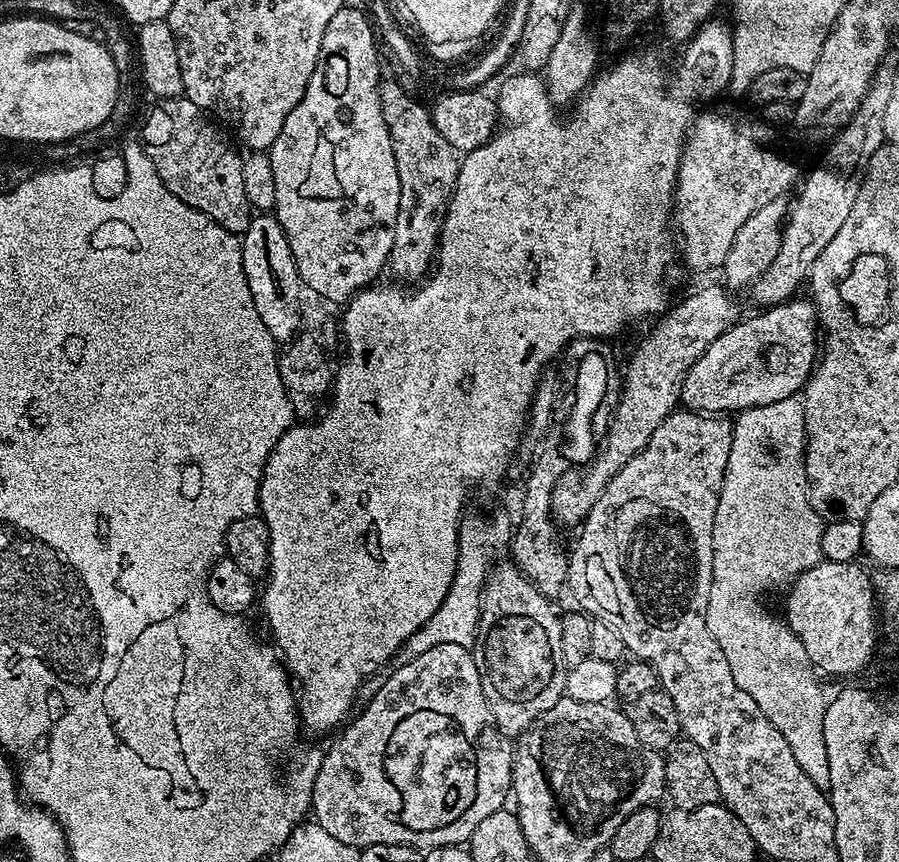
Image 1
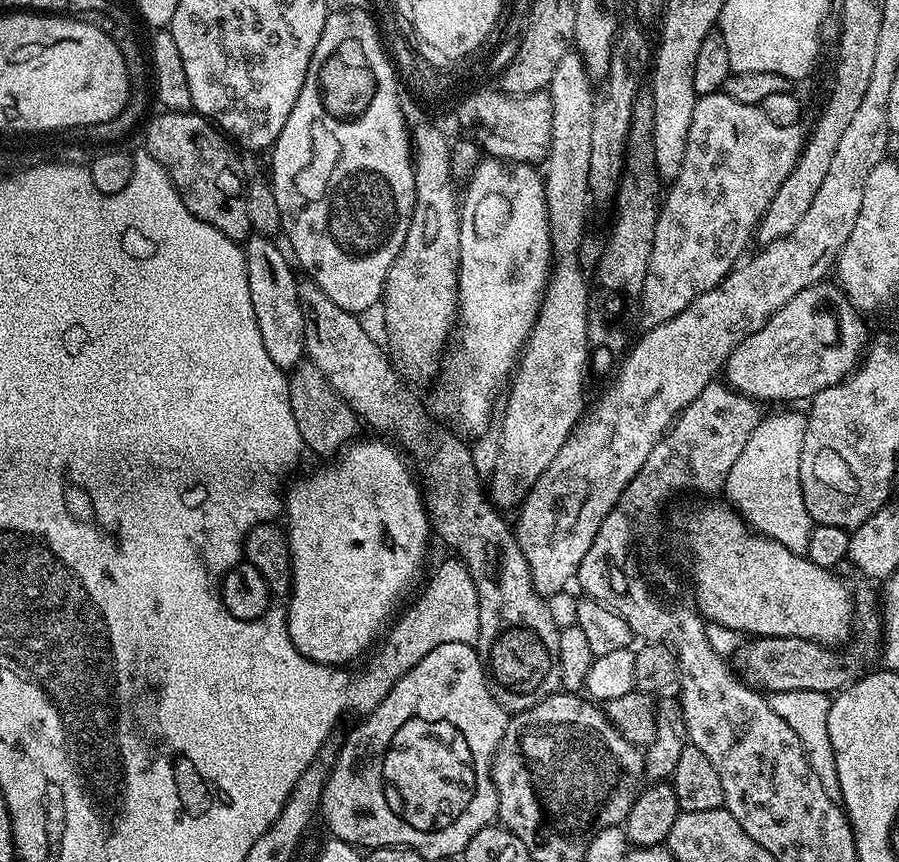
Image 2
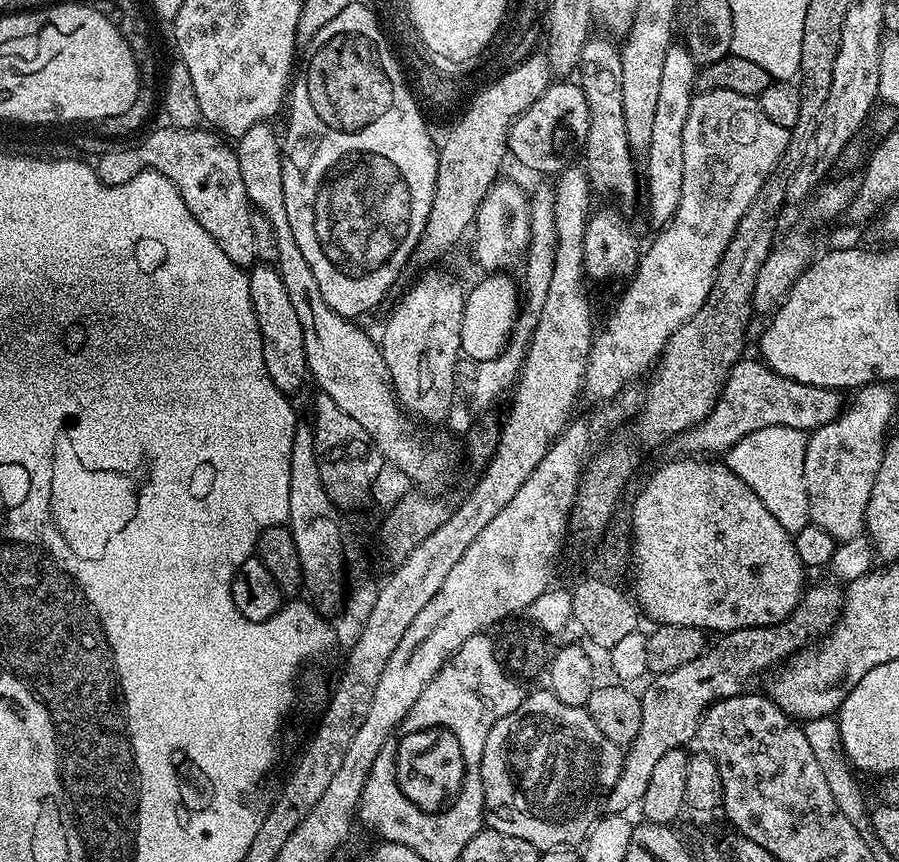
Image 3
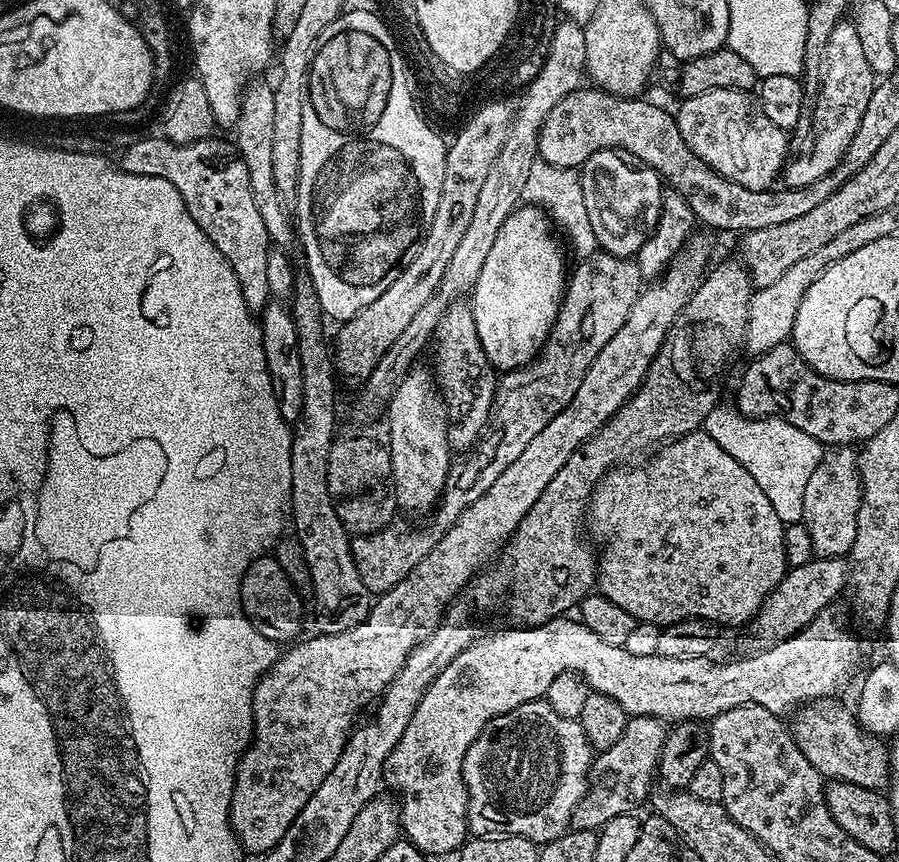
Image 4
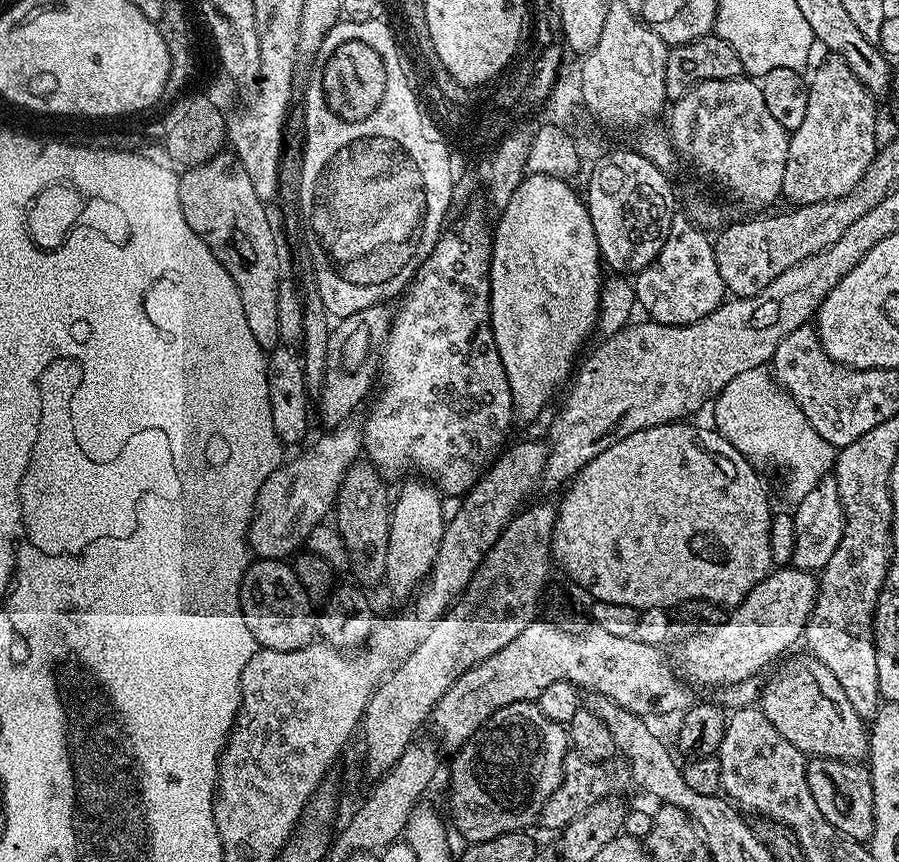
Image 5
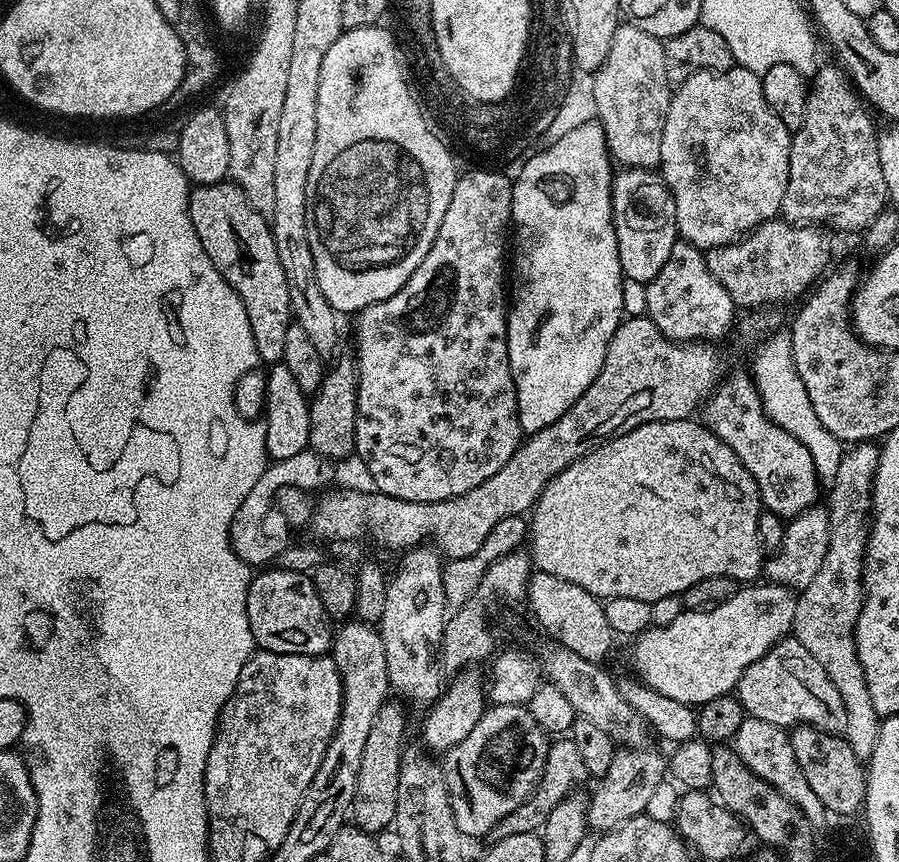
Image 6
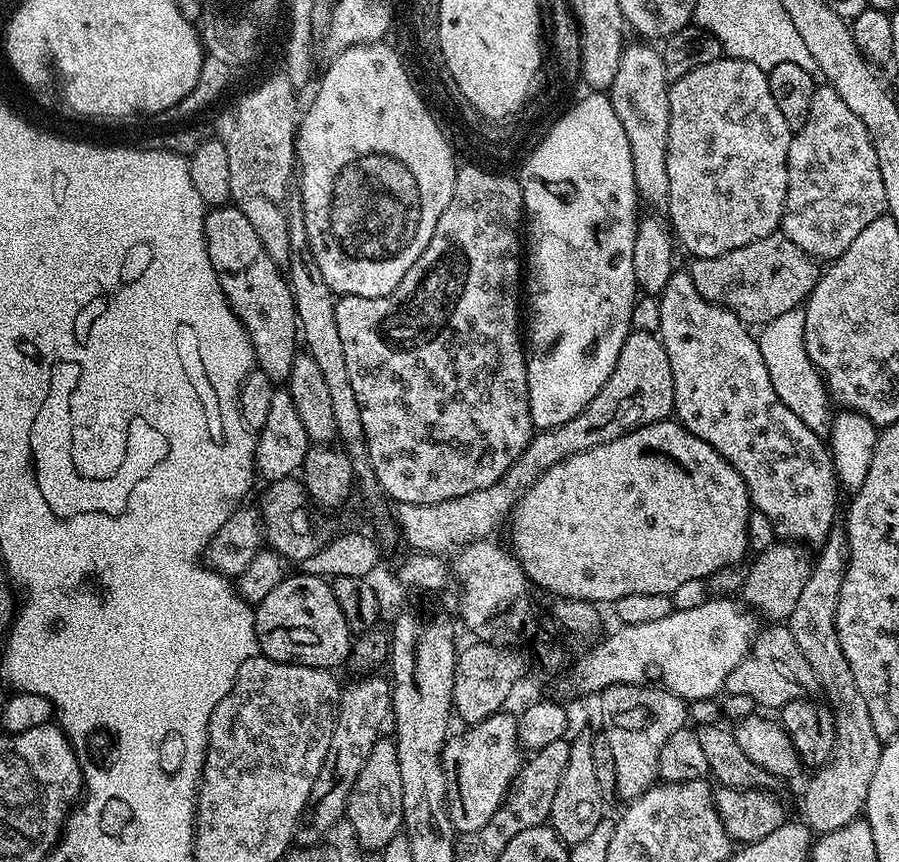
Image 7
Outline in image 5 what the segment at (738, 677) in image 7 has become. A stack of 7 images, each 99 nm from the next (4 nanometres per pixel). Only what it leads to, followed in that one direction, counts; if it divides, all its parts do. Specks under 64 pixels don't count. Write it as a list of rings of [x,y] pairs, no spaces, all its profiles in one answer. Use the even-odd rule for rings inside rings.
[[[811,656],[790,661],[769,684],[765,683],[758,697],[758,707],[770,718],[774,730],[805,757],[825,756],[860,762],[868,755],[869,725],[854,706],[850,706],[834,674]]]

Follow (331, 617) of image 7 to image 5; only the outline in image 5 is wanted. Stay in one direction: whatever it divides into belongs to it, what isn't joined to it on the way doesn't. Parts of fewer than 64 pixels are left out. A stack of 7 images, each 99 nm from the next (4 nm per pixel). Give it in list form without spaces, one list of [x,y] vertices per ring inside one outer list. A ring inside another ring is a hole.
[[[253,559],[240,583],[240,605],[246,626],[250,626],[250,634],[254,634],[260,648],[283,652],[302,650],[317,639],[317,613],[312,599],[302,590],[302,582],[298,582],[298,574],[291,563]]]

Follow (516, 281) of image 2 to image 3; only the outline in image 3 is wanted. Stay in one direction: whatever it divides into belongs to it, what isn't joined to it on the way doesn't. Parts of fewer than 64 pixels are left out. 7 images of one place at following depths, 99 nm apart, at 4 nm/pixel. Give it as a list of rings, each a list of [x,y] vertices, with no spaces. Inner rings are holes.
[[[501,179],[499,182],[493,183],[491,190],[486,194],[486,198],[482,198],[482,206],[478,206],[476,211],[476,223],[474,225],[474,236],[476,232],[476,260],[482,267],[488,268],[484,270],[502,270],[512,258],[512,256],[523,257],[528,251],[528,242],[530,236],[530,196],[526,191],[523,192],[518,185],[512,180]]]

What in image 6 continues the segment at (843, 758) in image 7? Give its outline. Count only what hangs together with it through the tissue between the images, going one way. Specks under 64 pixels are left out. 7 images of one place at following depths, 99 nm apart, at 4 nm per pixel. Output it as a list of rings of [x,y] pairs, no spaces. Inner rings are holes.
[[[856,442],[838,462],[838,478],[834,478],[826,492],[830,546],[814,582],[810,582],[810,586],[806,586],[796,597],[791,630],[794,639],[814,654],[814,659],[820,663],[822,670],[826,670],[830,682],[838,686],[842,706],[846,706],[846,726],[842,735],[850,750],[861,758],[872,755],[882,723],[882,718],[874,710],[874,702],[870,702],[866,674],[856,653],[856,623],[864,605],[864,553],[868,550],[872,483],[879,457],[880,450],[875,443]]]

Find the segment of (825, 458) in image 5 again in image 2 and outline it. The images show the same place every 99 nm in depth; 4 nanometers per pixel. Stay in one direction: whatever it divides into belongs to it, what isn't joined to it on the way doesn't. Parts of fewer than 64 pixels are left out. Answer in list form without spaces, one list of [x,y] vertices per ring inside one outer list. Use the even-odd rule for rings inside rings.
[[[801,412],[765,415],[752,431],[738,462],[724,483],[727,503],[731,504],[755,531],[782,542],[792,552],[807,553],[813,520],[808,516],[800,485],[800,459],[806,416]]]

